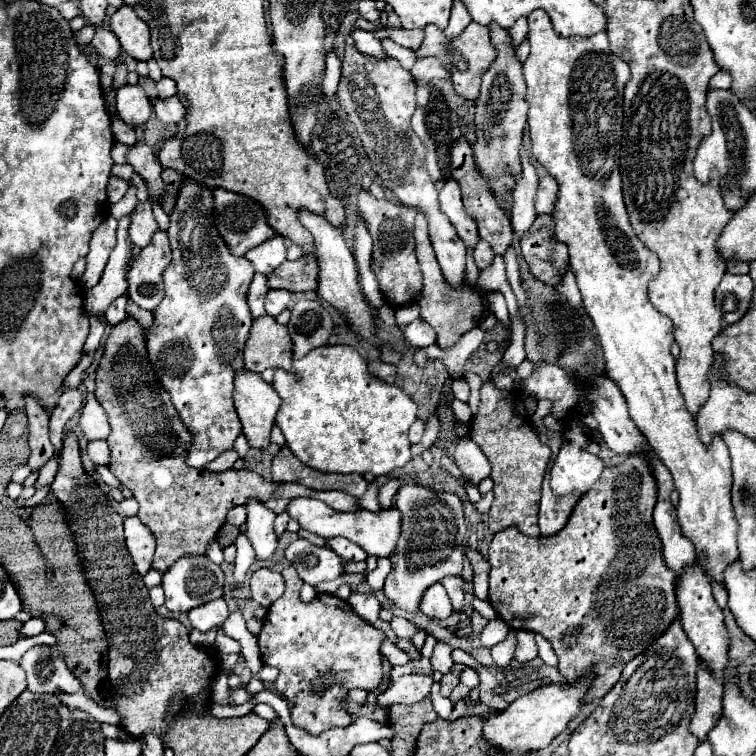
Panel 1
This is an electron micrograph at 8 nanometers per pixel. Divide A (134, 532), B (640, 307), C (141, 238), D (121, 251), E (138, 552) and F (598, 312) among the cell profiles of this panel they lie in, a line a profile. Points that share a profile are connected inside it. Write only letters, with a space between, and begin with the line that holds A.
A E
B F
C
D

